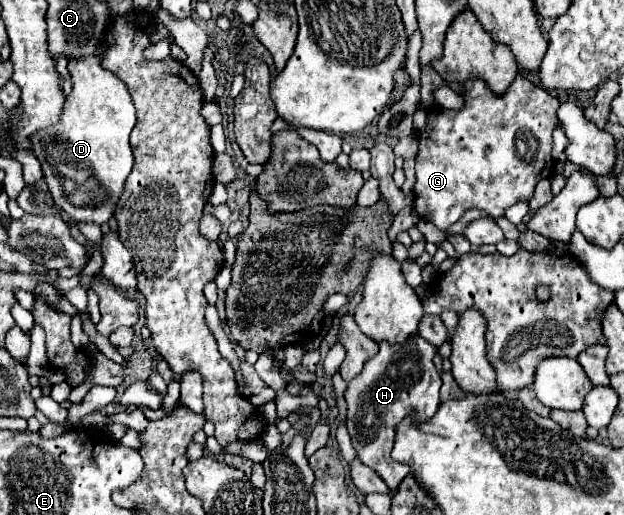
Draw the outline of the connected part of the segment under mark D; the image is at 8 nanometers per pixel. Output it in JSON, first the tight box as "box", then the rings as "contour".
{"box":[33,47,135,225],"contour":[[[99,47],[93,57],[75,59],[73,63],[69,63],[73,91],[71,95],[67,95],[61,121],[33,135],[37,137],[35,155],[41,161],[43,175],[49,183],[49,191],[55,203],[71,219],[83,223],[95,223],[95,225],[103,225],[113,217],[115,203],[119,203],[119,195],[123,195],[123,183],[127,181],[127,175],[131,173],[133,167],[129,133],[135,127],[135,107],[131,103],[131,95],[127,87],[123,87],[121,79],[117,79],[115,75],[111,75],[111,71],[105,71],[101,67],[101,53],[103,49]]]}

